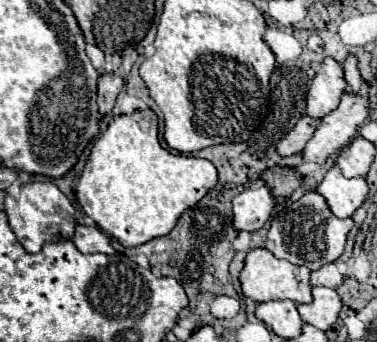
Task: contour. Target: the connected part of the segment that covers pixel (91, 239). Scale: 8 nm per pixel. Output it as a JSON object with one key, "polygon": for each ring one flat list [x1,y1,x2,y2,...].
{"polygon":[[78,224,72,242,74,246,78,246,78,250,82,250,82,254,94,254,94,252,116,254,116,250,110,246,108,236,100,232,98,228,88,228,88,226]]}

